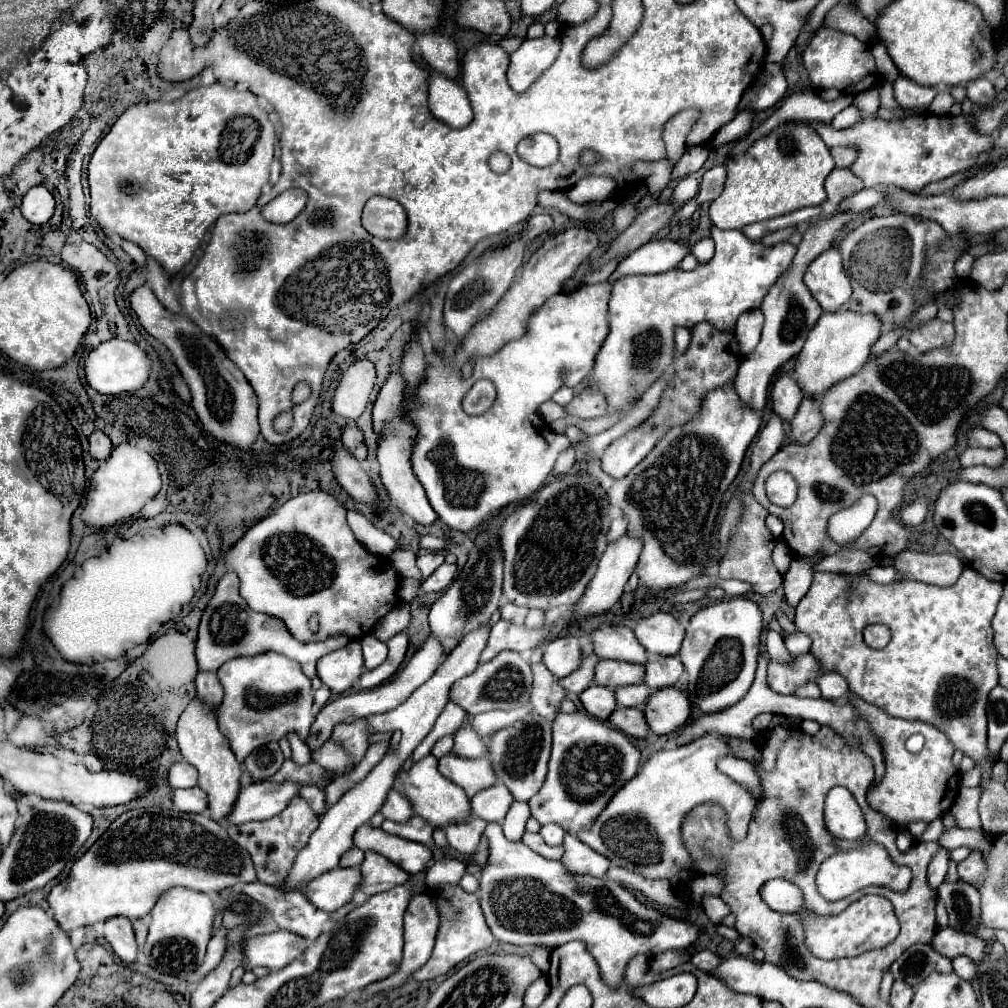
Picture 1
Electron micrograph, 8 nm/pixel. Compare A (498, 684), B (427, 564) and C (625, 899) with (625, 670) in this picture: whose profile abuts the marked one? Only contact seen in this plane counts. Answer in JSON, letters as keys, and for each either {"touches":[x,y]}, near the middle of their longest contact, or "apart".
{"A":"apart","B":"apart","C":"apart"}

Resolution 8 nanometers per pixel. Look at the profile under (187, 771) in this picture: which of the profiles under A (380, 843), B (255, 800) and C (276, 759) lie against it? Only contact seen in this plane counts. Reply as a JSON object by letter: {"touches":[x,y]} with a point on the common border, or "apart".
{"A":"apart","B":"apart","C":"apart"}

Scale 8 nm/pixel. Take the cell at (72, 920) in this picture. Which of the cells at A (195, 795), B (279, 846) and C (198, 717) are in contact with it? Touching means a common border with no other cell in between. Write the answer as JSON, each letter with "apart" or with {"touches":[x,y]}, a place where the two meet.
{"A":{"touches":[188,812]},"B":{"touches":[242,848]},"C":{"touches":[214,819]}}

